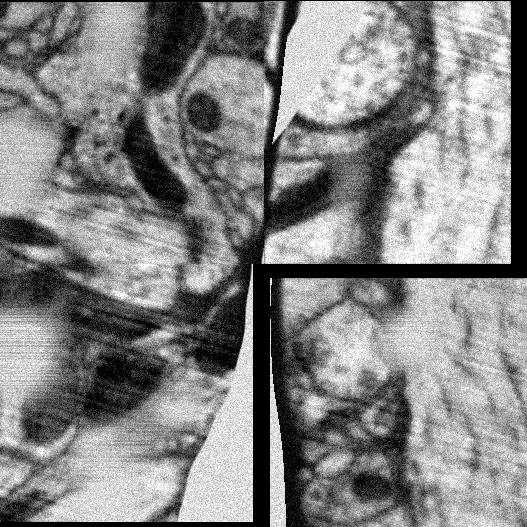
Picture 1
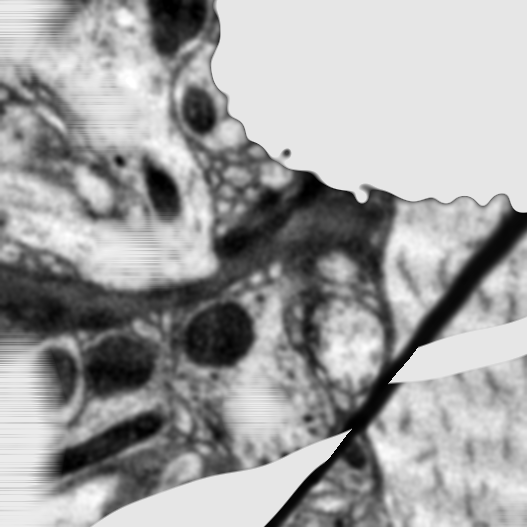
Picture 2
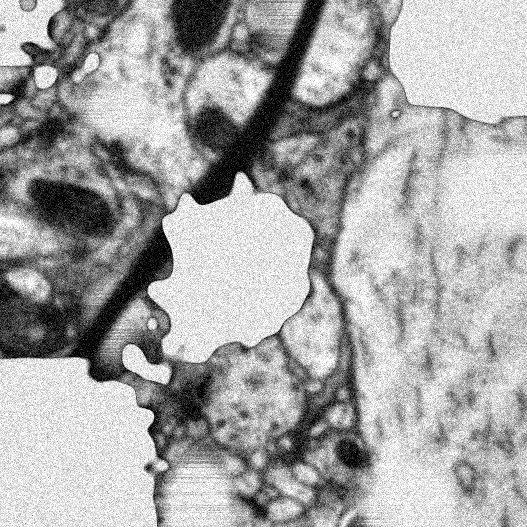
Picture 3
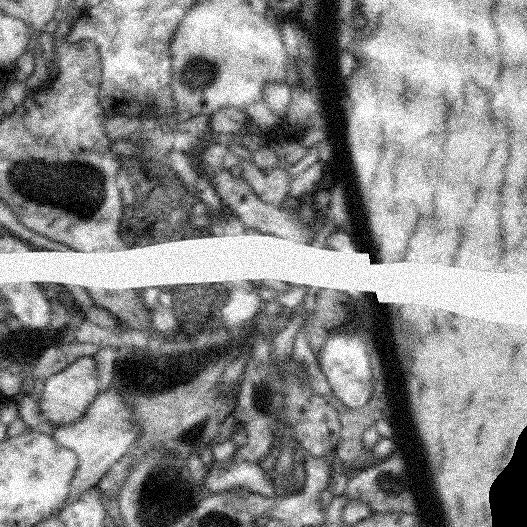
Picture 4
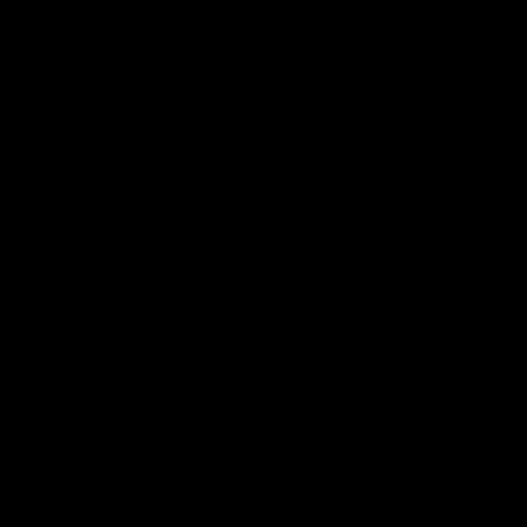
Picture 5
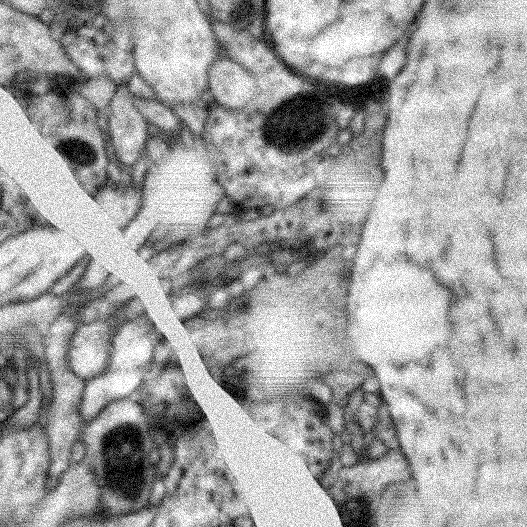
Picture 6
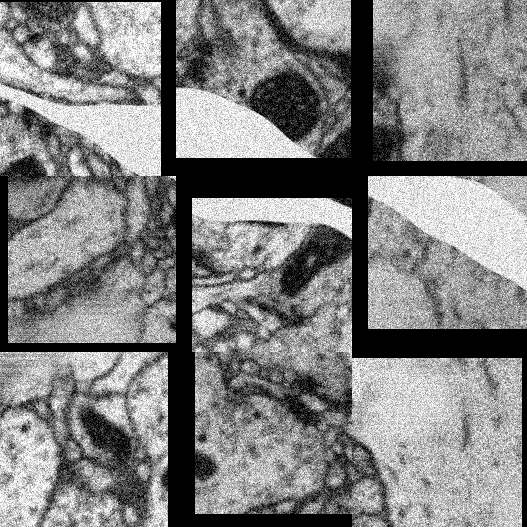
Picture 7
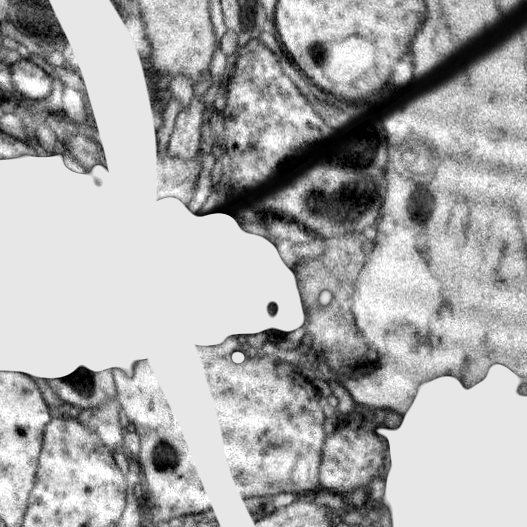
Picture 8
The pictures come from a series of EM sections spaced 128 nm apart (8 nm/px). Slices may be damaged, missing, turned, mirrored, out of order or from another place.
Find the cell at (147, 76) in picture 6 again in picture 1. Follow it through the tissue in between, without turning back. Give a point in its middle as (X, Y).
(242, 105)

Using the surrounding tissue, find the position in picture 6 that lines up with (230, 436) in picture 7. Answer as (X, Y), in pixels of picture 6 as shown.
(205, 447)

